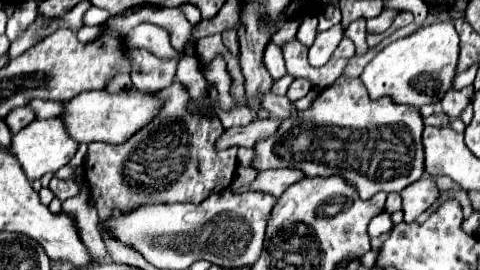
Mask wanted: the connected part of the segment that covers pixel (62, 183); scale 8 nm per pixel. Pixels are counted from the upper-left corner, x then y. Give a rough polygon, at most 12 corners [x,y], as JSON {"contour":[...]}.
{"contour":[[50,180],[50,190],[64,202],[78,196],[80,186],[72,180]]}

